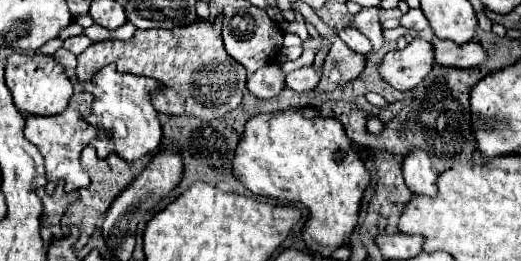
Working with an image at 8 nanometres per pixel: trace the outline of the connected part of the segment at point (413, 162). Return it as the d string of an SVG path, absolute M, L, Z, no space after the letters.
M413 149L403 157L403 177L411 193L435 195L437 171L433 169L431 157L423 149Z

